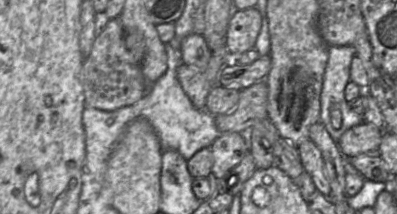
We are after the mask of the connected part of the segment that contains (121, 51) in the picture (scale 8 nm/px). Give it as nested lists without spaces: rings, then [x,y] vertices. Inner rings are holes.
[[[120,17],[110,19],[102,33],[96,37],[82,65],[85,107],[110,112],[133,105],[143,98],[146,94],[146,81],[142,72],[145,53],[145,41],[140,33],[125,34]]]

